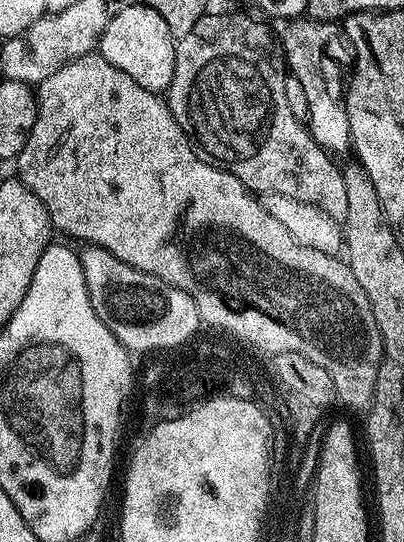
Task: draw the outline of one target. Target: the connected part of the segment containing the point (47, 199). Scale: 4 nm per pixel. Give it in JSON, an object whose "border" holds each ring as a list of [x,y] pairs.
{"border":[[[98,51],[90,52],[87,56],[77,58],[57,74],[49,74],[37,86],[37,118],[33,122],[33,130],[29,130],[29,138],[25,138],[25,146],[17,158],[19,172],[17,178],[45,206],[45,210],[51,219],[51,227],[56,233],[64,232],[67,236],[72,236],[75,240],[84,240],[82,243],[87,246],[104,248],[113,258],[141,270],[145,274],[153,274],[161,278],[169,286],[189,294],[197,306],[199,316],[205,316],[207,320],[212,320],[215,324],[222,324],[228,337],[236,336],[239,340],[244,340],[247,344],[252,344],[255,348],[260,348],[266,354],[277,352],[292,352],[293,354],[305,354],[312,362],[317,362],[329,373],[329,378],[333,378],[335,395],[338,403],[344,404],[347,408],[360,408],[366,410],[373,402],[373,390],[377,386],[377,370],[381,366],[383,357],[383,347],[381,346],[381,330],[377,330],[377,318],[373,318],[373,306],[369,306],[369,298],[365,298],[365,290],[361,290],[361,285],[357,283],[357,278],[353,278],[353,270],[346,259],[339,256],[321,254],[321,250],[313,250],[309,246],[301,246],[269,214],[269,210],[262,203],[257,201],[256,193],[252,192],[233,174],[213,166],[209,162],[202,160],[191,145],[191,140],[181,130],[177,118],[169,110],[166,99],[160,93],[145,90],[138,82],[133,82],[129,74],[124,74],[113,66],[113,62],[105,62],[105,58],[99,55]]]}

